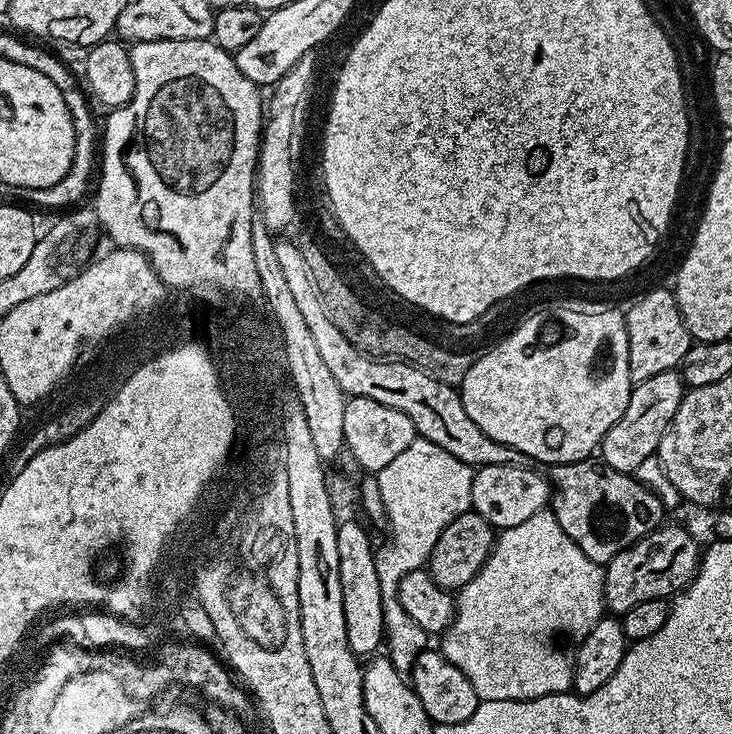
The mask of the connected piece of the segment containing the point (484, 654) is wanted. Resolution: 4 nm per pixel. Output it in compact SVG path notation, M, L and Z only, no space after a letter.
M545 510L538 514L530 514L530 518L526 518L526 522L513 528L505 528L497 535L492 553L486 558L482 570L478 570L478 574L474 574L474 578L470 578L470 582L466 582L466 586L459 589L454 603L456 613L452 615L452 625L443 632L441 640L444 641L438 645L438 648L450 663L458 666L458 670L462 670L462 674L466 674L470 686L474 686L474 690L480 695L481 700L542 698L550 694L566 692L572 688L572 661L576 655L576 647L584 641L586 634L590 634L590 630L594 630L594 626L606 612L604 607L604 568L591 561L578 548L571 540L570 535L562 530L553 511Z

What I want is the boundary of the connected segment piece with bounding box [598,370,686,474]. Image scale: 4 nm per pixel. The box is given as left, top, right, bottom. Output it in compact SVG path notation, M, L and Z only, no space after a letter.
M676 370L639 381L632 389L630 402L626 402L626 410L622 410L622 418L618 418L602 438L598 449L602 463L616 471L632 474L642 462L646 462L646 458L655 456L662 434L666 434L674 414L678 414L685 391L684 377Z

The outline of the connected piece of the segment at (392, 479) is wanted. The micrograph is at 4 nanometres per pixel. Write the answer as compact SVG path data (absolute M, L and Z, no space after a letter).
M419 438L412 440L410 446L406 446L406 450L402 450L394 462L390 462L390 466L375 473L388 515L387 527L392 530L392 540L407 571L424 568L434 550L434 542L438 542L438 534L442 534L442 530L446 530L454 518L471 509L473 475L473 465L454 458L454 454L446 454L442 446L434 446L434 442Z

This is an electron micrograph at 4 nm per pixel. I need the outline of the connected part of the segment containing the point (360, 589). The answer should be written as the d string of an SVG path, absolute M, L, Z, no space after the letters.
M348 520L337 527L338 578L342 578L342 611L346 614L346 638L350 650L355 652L357 657L368 658L377 651L376 647L381 647L385 637L382 593L375 569L374 546L371 538L368 537L369 529L363 523L360 524Z

